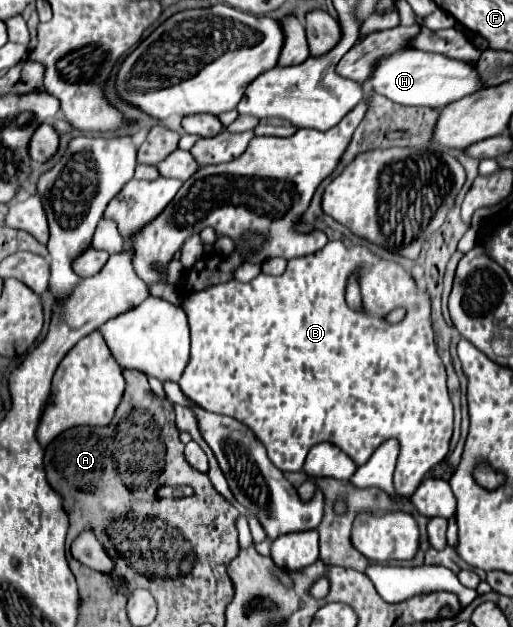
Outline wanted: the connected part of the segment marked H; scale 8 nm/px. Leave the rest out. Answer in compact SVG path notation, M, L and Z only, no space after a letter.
M411 48L379 60L369 82L377 94L383 94L393 102L399 102L405 106L427 106L427 108L437 108L437 110L459 98L471 96L487 88L473 64L451 60L443 54L433 54L433 52L423 52L423 50L419 52Z

